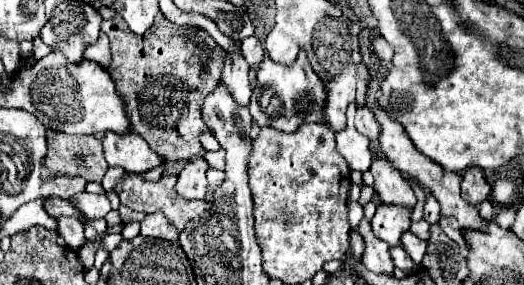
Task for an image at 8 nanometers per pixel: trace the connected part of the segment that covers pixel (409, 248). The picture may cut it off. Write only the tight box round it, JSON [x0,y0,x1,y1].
[402,231,426,263]

